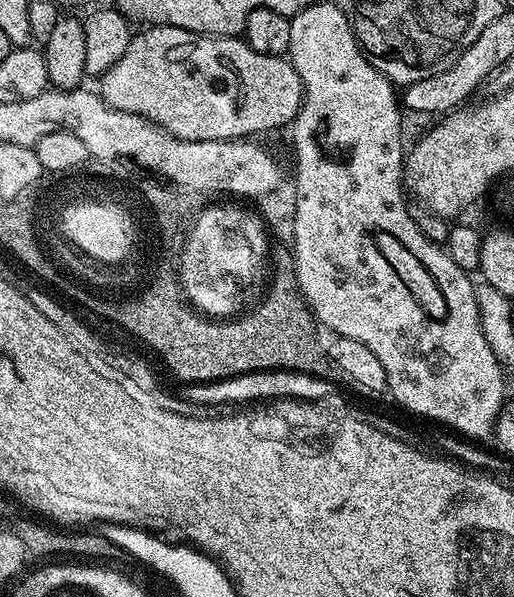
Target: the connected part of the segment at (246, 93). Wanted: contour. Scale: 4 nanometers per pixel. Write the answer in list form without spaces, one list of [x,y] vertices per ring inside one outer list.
[[[151,25],[142,28],[142,30],[138,37],[137,34],[130,36],[127,51],[123,51],[123,59],[119,59],[119,63],[115,63],[115,67],[111,67],[106,73],[102,73],[99,78],[101,97],[112,109],[146,117],[152,125],[167,130],[181,141],[249,139],[257,135],[253,133],[269,133],[272,129],[279,128],[280,125],[288,126],[297,117],[297,112],[301,110],[301,99],[305,96],[305,89],[301,86],[301,80],[295,71],[295,67],[285,57],[263,55],[251,48],[240,36],[211,37],[207,33],[192,33],[183,27],[171,27],[170,25]]]

